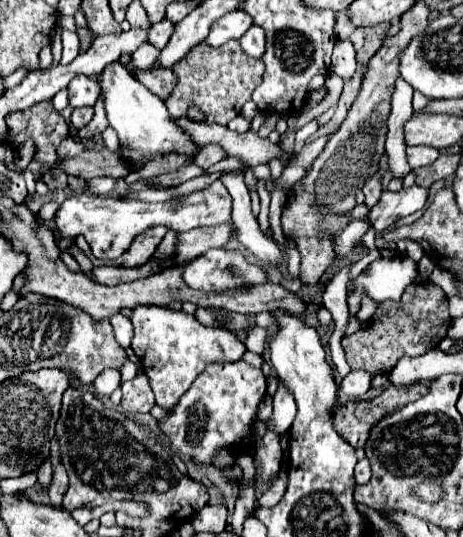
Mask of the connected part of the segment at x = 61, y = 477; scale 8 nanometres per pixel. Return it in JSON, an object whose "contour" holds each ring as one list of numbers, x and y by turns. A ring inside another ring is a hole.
{"contour":[[52,440,52,454,50,454,50,462,54,468,52,474,52,482,48,486,48,496,50,496,50,504,52,506,62,506,62,496,68,488,68,474,60,462,60,444,56,440]]}

